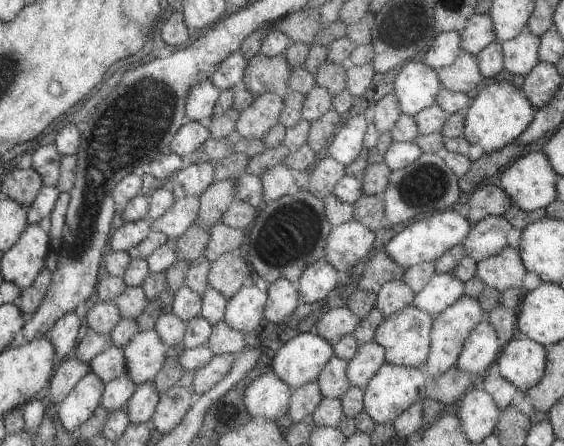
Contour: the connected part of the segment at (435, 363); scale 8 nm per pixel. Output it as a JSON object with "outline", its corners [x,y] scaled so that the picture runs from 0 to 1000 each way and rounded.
{"outline":[[[817,659],[807,677],[766,713],[766,731],[759,751],[762,765],[759,794],[750,812],[750,818],[754,818],[750,832],[757,845],[780,843],[789,830],[805,821],[810,796],[817,787],[821,762],[832,751],[839,733],[860,715],[860,704],[844,668]]]}

